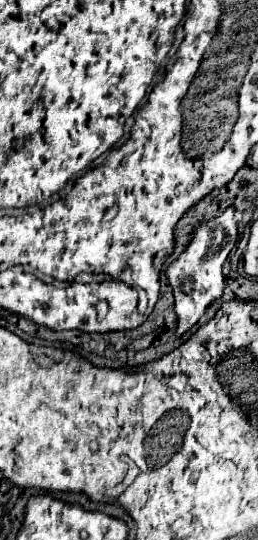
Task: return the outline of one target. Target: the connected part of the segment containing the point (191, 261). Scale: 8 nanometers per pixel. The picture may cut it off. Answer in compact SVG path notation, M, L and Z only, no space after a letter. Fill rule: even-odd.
M226 208L220 216L212 218L210 222L198 226L192 232L192 242L188 244L186 252L168 268L168 280L170 286L174 288L174 312L178 316L178 324L176 324L176 332L174 336L180 338L182 334L186 334L198 320L200 316L206 312L206 308L218 300L224 292L224 276L222 276L222 264L226 262L230 250L236 244L236 210L234 208Z

